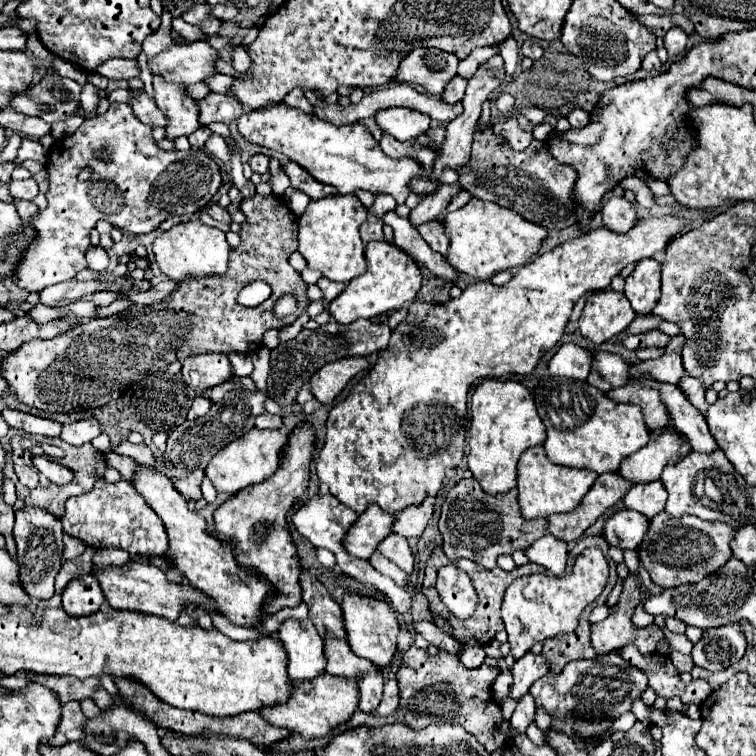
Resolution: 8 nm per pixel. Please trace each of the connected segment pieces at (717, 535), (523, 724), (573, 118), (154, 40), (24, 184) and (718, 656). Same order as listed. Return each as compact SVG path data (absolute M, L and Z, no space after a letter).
M660 512L650 520L650 530L638 548L638 558L650 572L656 586L674 588L680 584L700 582L732 558L730 540L734 532L736 530L724 522L706 522L688 514L682 518L672 518L666 512Z
M526 694L524 698L518 700L516 710L514 710L512 718L510 718L512 728L518 730L518 732L526 732L526 728L530 726L530 722L534 722L534 712L536 712L536 708L534 708L534 700L532 700L532 696Z
M572 110L566 118L570 120L572 128L580 128L580 126L586 126L590 122L590 114L584 110Z
M164 8L160 27L150 34L142 44L142 51L146 54L147 58L150 59L176 44L170 34L172 29L171 21L172 16L168 12L168 8Z
M28 178L28 180L12 180L8 186L10 186L10 194L14 198L34 200L36 194L38 194L38 184L34 182L34 178Z
M738 624L710 628L702 634L700 642L694 644L692 658L696 666L710 672L720 672L736 664L746 652L746 638Z

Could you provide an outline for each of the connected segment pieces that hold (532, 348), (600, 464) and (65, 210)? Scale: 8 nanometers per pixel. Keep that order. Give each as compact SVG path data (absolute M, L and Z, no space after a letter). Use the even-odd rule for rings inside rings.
M668 216L642 218L626 234L596 228L518 268L514 278L504 286L476 282L464 288L460 298L446 304L414 302L408 308L410 320L400 322L390 338L392 344L398 344L398 348L394 348L396 352L380 352L374 368L352 388L354 392L330 410L326 442L316 460L320 482L328 484L330 494L358 514L362 514L372 502L380 504L384 512L396 514L408 506L422 504L428 496L436 496L444 484L446 470L458 468L464 458L468 388L486 376L500 378L504 374L530 374L542 354L562 338L564 324L568 324L572 308L584 292L608 288L610 280L620 274L624 266L652 258L682 230L684 222Z
M568 378L542 380L534 390L534 400L548 432L544 450L556 464L586 468L598 474L616 472L626 456L644 448L650 440L650 430L644 424L640 408L618 404L588 382Z
M124 102L110 104L106 114L96 118L84 120L84 124L66 138L54 142L48 158L48 172L50 172L50 190L46 194L48 208L42 210L34 218L34 228L38 232L36 242L24 252L22 262L16 270L18 286L26 288L28 292L40 292L52 284L72 280L80 270L86 268L86 252L90 244L90 232L96 228L98 220L108 220L112 226L126 230L130 234L148 234L156 230L166 218L194 214L202 210L212 196L218 192L222 184L220 168L216 162L202 150L188 150L188 152L168 152L162 150L156 140L152 138L152 126L136 120L132 106ZM96 152L108 152L110 160L96 158ZM84 166L92 166L92 178L88 182L80 182L78 174Z

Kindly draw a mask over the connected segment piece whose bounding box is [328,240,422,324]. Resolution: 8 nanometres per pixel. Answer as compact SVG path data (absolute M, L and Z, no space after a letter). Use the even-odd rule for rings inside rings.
M386 240L368 242L366 262L368 262L366 272L350 280L344 292L328 304L328 310L338 324L350 324L352 320L358 320L358 318L374 318L378 314L398 310L402 304L414 300L416 292L420 290L420 282L422 282L420 268L400 246Z

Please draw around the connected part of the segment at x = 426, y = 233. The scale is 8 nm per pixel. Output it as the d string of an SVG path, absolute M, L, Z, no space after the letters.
M430 220L428 224L420 224L420 228L416 228L416 230L422 234L422 238L428 242L428 246L434 252L446 256L448 238L444 236L444 228L442 228L442 224L438 220Z

